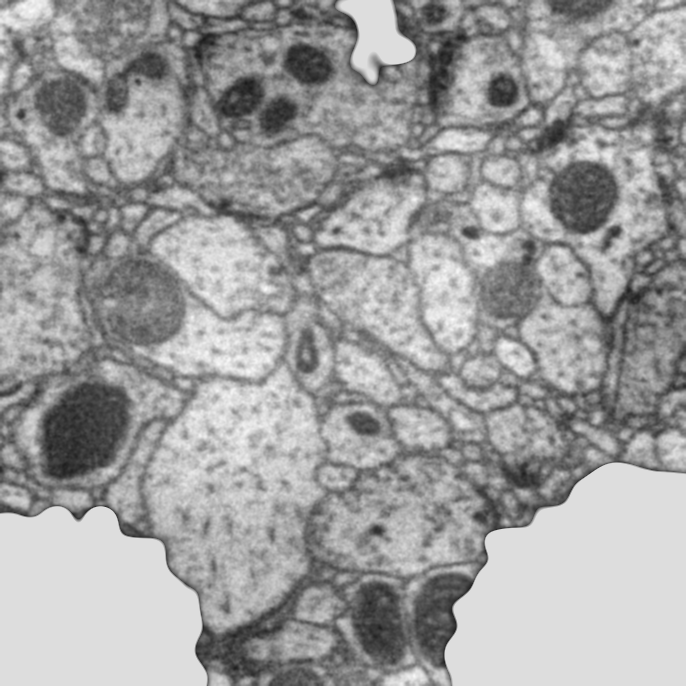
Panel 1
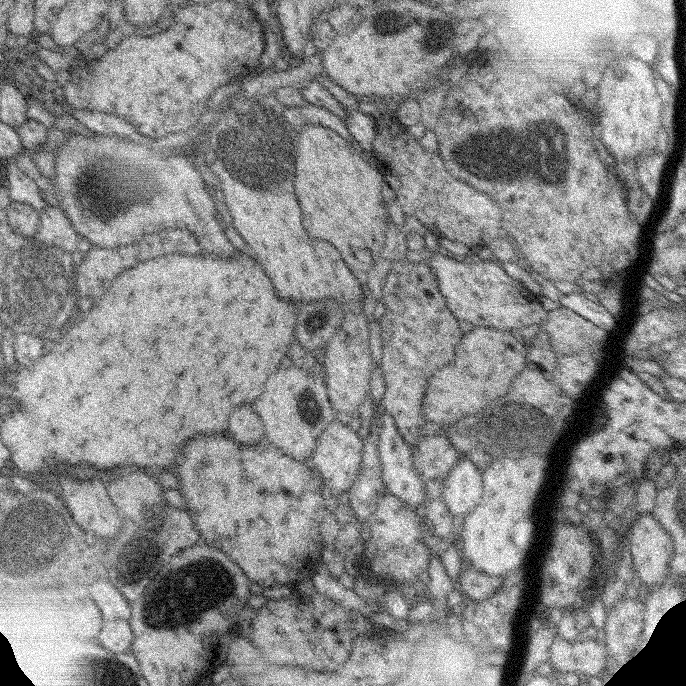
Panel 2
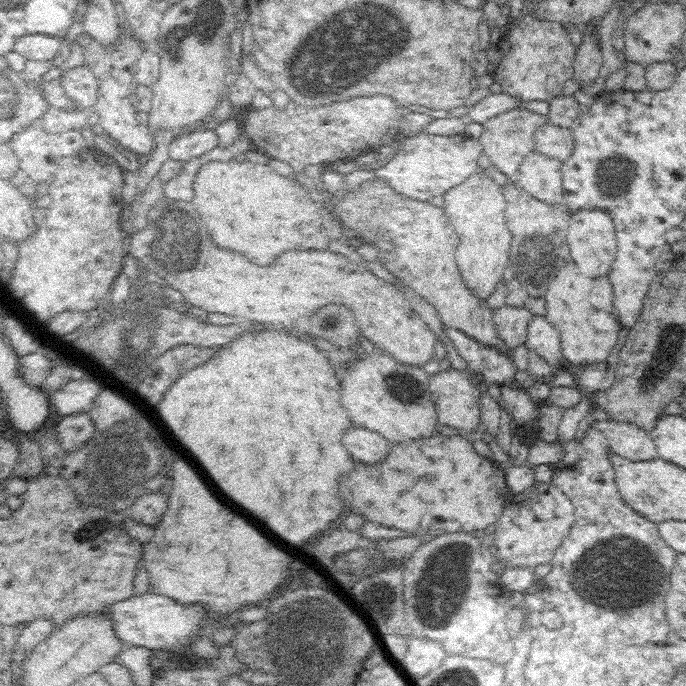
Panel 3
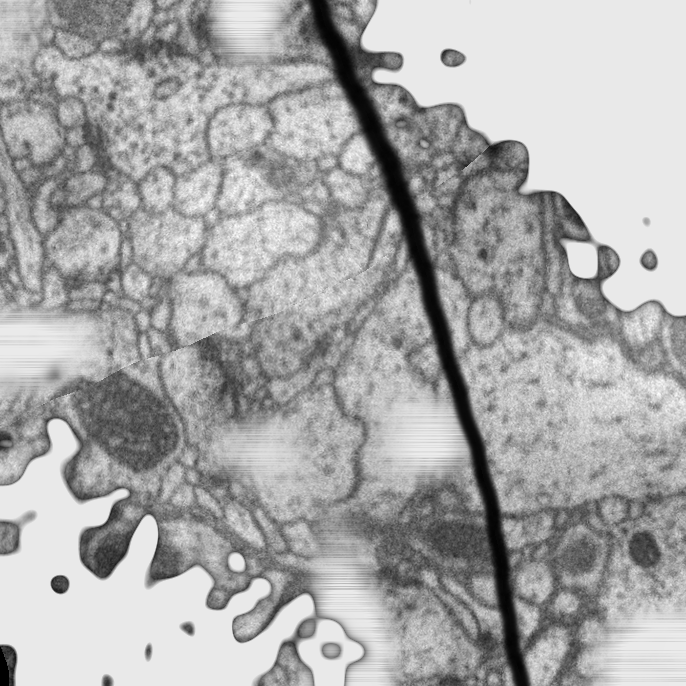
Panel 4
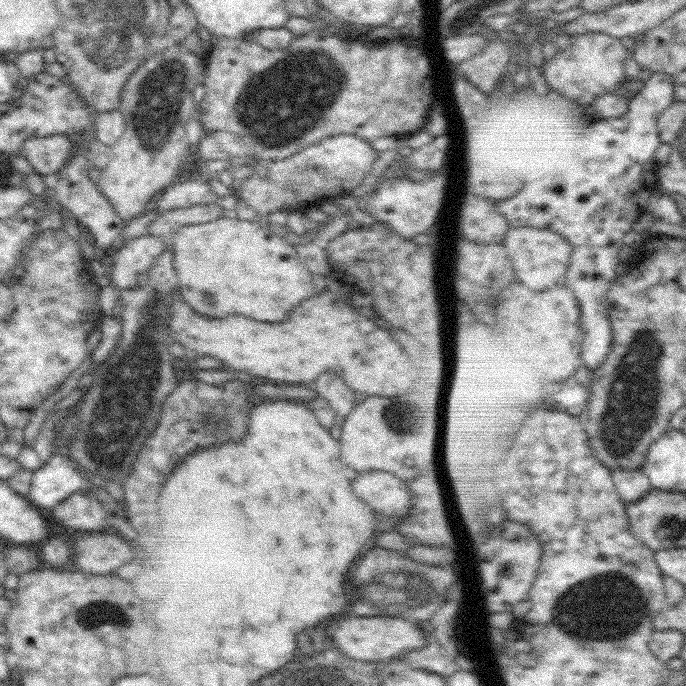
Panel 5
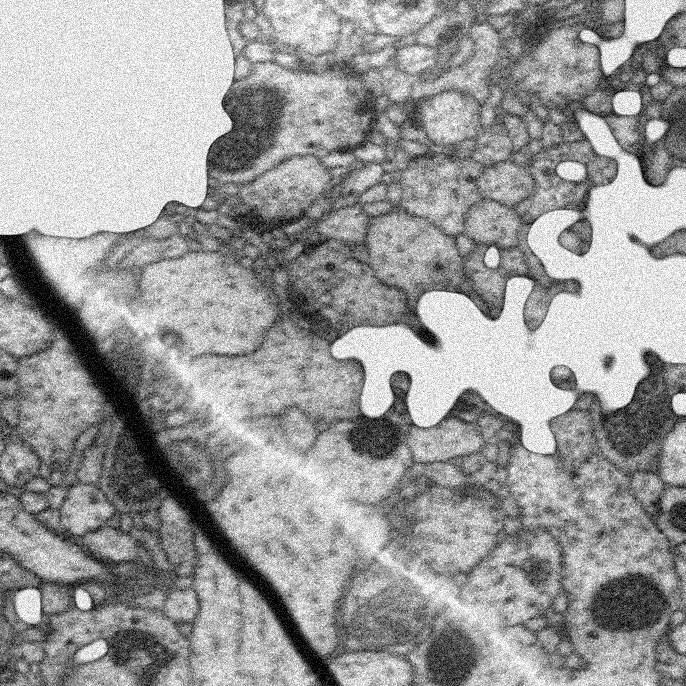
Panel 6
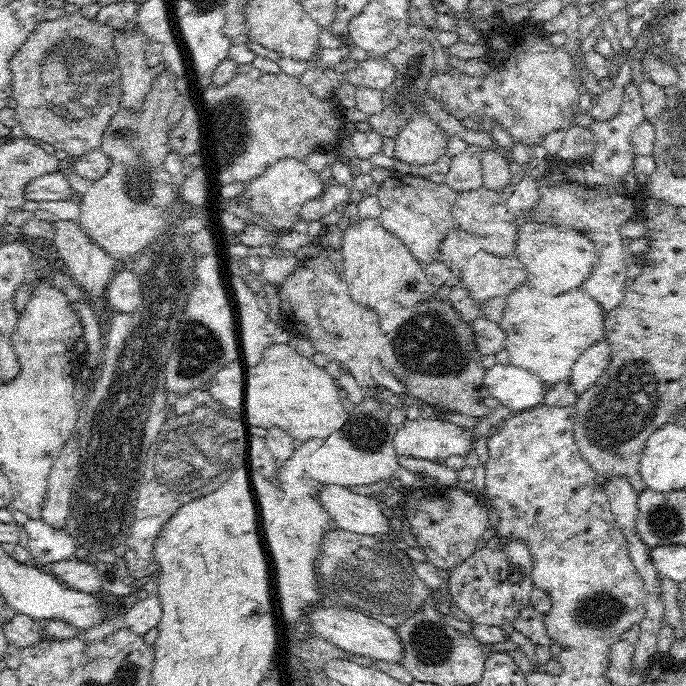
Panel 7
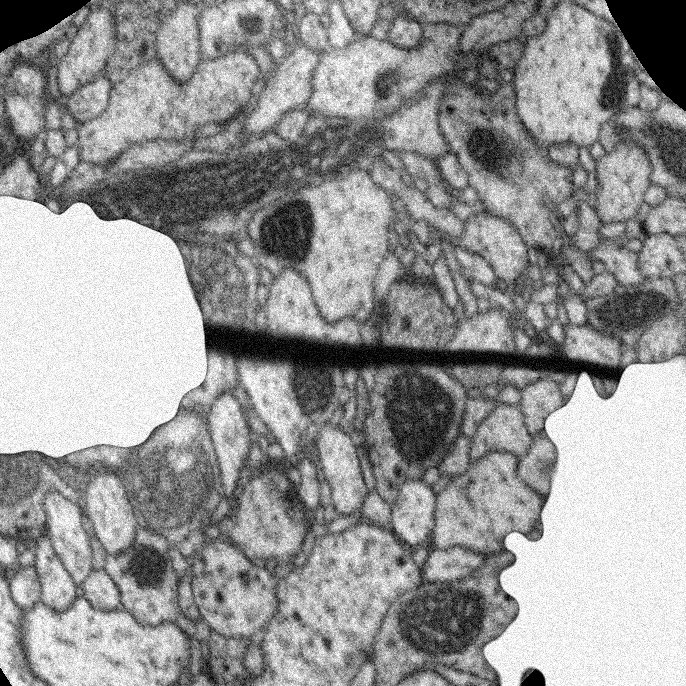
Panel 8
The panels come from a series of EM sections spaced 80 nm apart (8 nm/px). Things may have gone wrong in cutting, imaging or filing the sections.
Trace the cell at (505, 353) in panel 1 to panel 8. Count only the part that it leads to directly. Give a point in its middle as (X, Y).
(413, 514)

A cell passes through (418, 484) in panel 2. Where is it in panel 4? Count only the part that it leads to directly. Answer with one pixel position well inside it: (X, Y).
(390, 229)

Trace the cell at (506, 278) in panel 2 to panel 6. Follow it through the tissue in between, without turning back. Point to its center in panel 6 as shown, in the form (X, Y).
(350, 225)

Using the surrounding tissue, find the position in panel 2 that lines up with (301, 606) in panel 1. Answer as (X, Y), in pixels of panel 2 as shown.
(114, 479)

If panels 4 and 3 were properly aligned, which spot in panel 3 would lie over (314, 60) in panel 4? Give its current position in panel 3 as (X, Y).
(639, 324)

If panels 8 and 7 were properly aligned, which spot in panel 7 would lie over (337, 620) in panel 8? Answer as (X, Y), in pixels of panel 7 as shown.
(556, 498)

